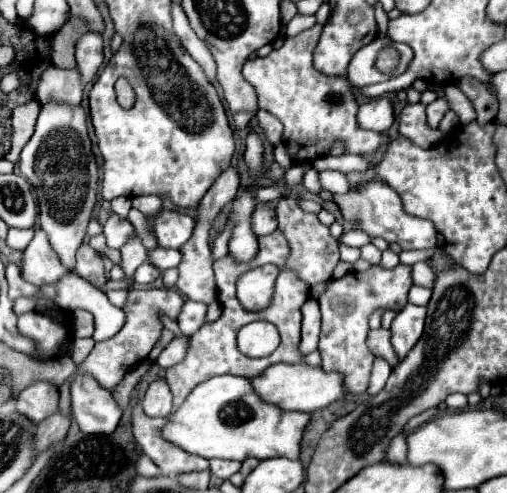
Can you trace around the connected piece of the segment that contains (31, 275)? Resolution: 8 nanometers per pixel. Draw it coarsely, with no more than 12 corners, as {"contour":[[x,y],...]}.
{"contour":[[41,227],[23,251],[21,277],[35,287],[67,269]]}

